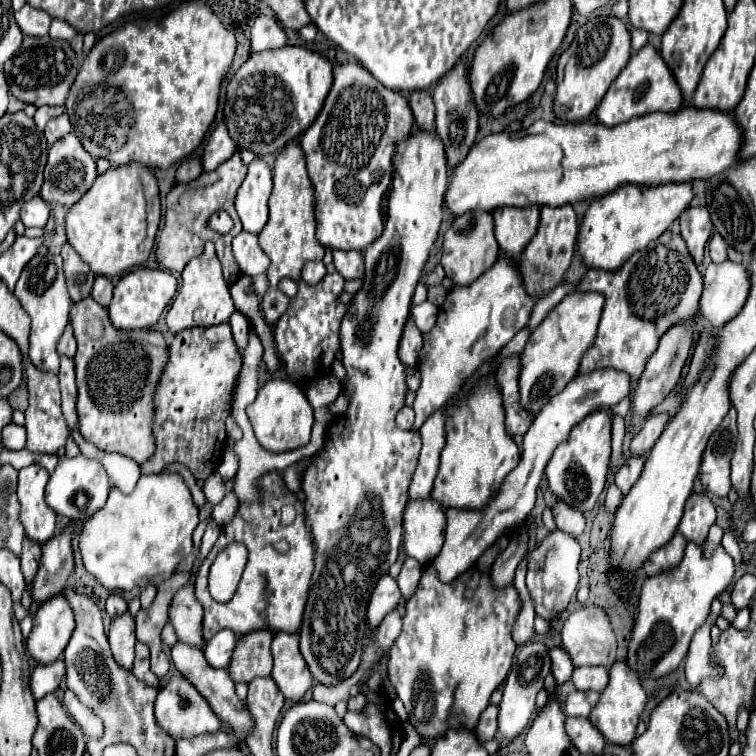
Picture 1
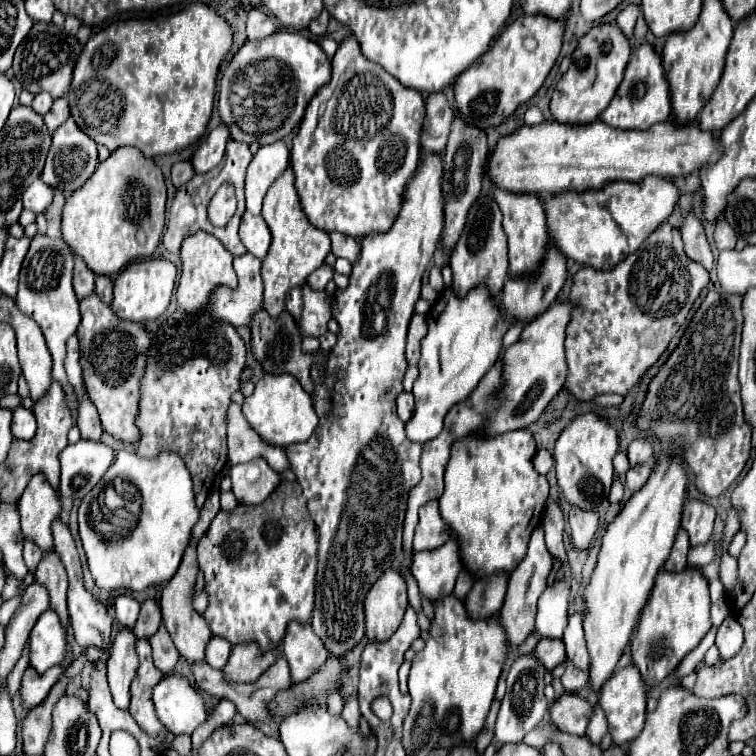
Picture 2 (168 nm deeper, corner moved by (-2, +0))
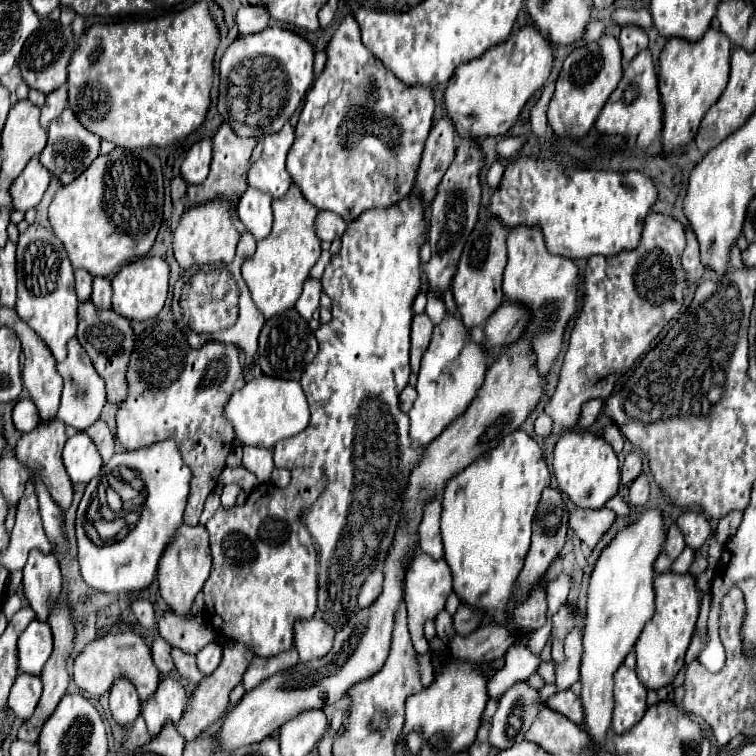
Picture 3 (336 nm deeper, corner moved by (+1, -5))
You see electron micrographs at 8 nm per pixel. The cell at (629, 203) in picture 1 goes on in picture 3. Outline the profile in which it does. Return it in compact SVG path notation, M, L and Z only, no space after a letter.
M521 157L515 163L507 163L503 179L495 195L491 197L491 215L497 215L505 227L515 225L541 225L547 249L553 255L569 259L589 259L593 255L617 255L619 251L635 249L641 239L645 215L659 199L657 185L639 171L603 171L603 169L571 169L559 167L553 161Z

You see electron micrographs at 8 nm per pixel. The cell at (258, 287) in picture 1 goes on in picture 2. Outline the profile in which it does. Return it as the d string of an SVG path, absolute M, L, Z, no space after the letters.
M246 252L244 256L236 256L233 260L233 267L236 272L238 284L232 290L230 286L218 286L214 294L210 296L208 312L216 322L226 322L232 326L250 326L254 316L262 310L262 276L260 276L260 260Z

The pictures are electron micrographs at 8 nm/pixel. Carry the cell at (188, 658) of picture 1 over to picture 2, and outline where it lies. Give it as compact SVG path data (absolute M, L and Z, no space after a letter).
M192 538L186 546L186 552L182 556L180 568L176 570L176 574L164 584L162 588L162 598L160 598L160 606L162 606L162 622L166 624L176 648L180 650L180 656L186 658L188 662L194 660L204 660L204 648L206 642L212 636L212 630L206 622L206 618L202 614L198 614L192 606L192 592L194 592L194 584L196 584L196 576L198 576L198 556L196 556L196 538Z

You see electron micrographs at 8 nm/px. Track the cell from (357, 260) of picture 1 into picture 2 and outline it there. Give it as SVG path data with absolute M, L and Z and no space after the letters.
M330 232L332 238L332 252L336 258L348 258L350 262L354 262L354 258L358 258L358 240L352 236L346 236L342 232Z

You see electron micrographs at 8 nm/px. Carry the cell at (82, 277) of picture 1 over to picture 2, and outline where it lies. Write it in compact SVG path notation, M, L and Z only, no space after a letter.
M74 258L74 290L76 296L82 300L94 292L94 272L82 262L82 258Z

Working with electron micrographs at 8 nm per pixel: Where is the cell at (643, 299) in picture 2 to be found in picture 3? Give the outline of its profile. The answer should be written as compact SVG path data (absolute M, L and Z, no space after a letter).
M649 213L643 227L643 237L637 249L623 251L615 257L595 255L589 259L583 273L583 295L581 311L575 319L569 337L569 349L565 353L565 363L561 369L559 385L545 405L545 413L553 419L553 433L561 433L573 427L581 415L583 403L589 399L607 399L623 375L641 361L641 357L653 347L659 333L669 325L669 321L679 313L685 297L687 275L681 267L681 255L685 249L685 229L673 217Z

